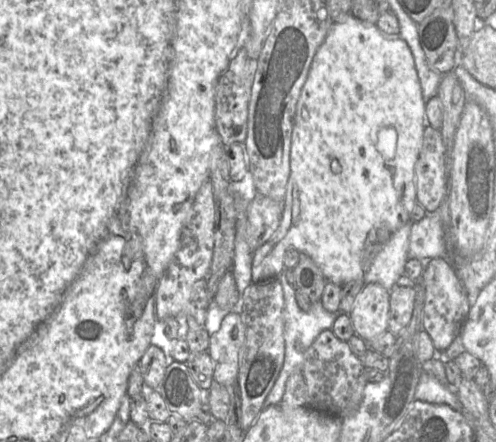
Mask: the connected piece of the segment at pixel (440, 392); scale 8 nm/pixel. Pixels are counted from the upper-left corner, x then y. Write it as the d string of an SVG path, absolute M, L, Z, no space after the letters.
M424 369L420 375L415 391L415 400L435 404L446 404L463 414L465 413L458 396L453 394L426 369Z

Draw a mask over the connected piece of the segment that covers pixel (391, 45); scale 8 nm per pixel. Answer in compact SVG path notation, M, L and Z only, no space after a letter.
M352 14L334 21L314 56L297 102L291 140L290 175L283 203L282 218L274 236L254 252L253 284L277 278L282 274L285 270L285 252L295 248L299 253L307 254L312 258L327 281L341 286L353 281L362 281L364 284L378 283L388 291L392 290L397 280L404 274L404 266L409 259L410 230L412 223L415 223L410 219L411 209L416 203L414 167L421 147L423 130L426 126L425 103L412 52L400 36L384 34L376 24L364 23Z

